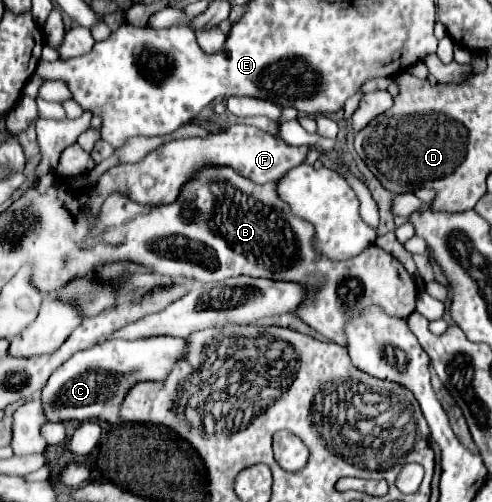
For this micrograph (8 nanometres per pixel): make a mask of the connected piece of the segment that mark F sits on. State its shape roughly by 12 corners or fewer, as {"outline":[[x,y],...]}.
{"outline":[[257,127],[169,141],[103,173],[89,215],[111,193],[169,205],[205,167],[255,183],[305,163]]}

